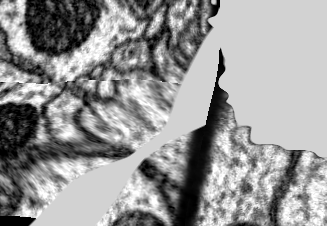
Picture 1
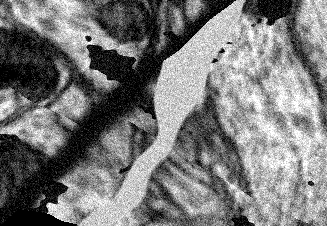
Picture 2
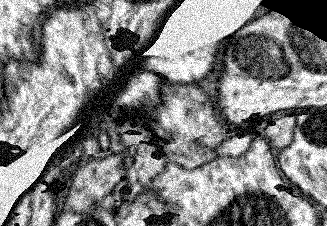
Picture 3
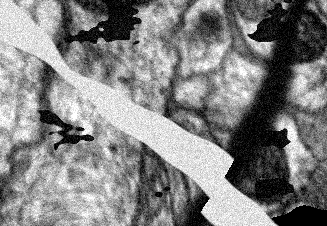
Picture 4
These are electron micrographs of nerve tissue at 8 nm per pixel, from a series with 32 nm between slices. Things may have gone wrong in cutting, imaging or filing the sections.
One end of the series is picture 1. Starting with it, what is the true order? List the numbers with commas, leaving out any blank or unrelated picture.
1, 4, 2, 3

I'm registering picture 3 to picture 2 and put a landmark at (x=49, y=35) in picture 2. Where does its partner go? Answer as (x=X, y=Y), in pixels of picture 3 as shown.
(x=296, y=103)

